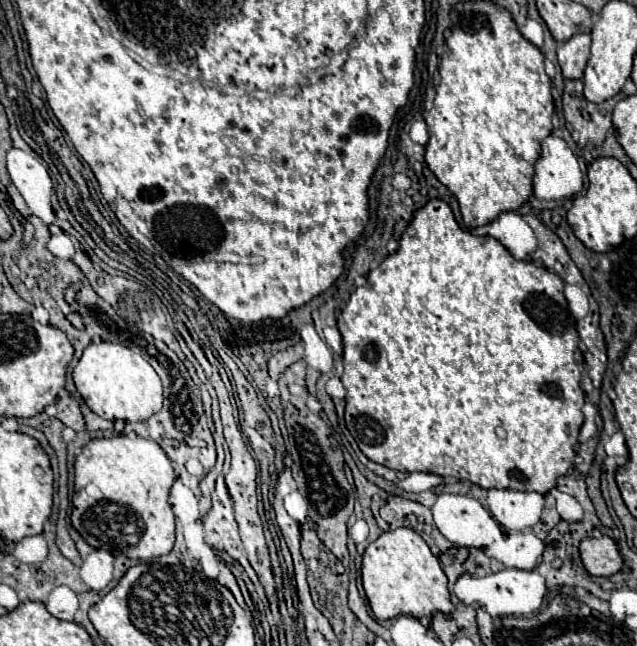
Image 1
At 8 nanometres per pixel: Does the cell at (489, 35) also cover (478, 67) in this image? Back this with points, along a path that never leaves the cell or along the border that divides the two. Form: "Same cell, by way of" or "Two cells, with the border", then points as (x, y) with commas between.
Same cell, by way of (490, 52)

